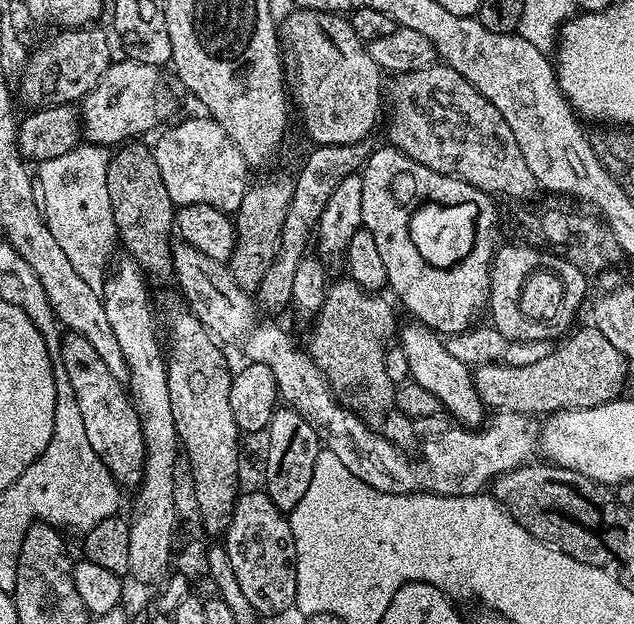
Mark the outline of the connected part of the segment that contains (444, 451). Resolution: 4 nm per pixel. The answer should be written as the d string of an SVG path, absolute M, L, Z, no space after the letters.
M496 412L493 417L479 430L454 426L429 447L428 480L435 495L481 495L497 476L529 463L530 456L520 452L534 440L533 429L528 429L529 417L522 412Z

